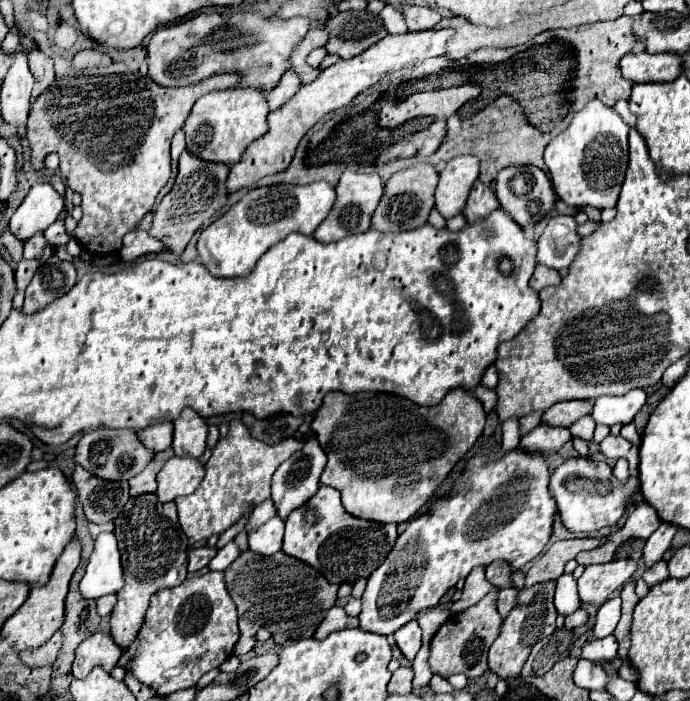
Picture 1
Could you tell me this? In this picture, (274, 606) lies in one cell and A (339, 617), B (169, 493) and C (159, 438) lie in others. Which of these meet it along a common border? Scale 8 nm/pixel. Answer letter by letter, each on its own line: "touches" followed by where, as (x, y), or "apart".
A: touches (322, 619)
B: apart
C: apart

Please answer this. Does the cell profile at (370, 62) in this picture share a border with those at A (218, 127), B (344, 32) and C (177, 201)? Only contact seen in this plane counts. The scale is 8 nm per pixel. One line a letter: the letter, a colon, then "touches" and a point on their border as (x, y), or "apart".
A: touches (254, 140)
B: touches (363, 50)
C: touches (226, 180)

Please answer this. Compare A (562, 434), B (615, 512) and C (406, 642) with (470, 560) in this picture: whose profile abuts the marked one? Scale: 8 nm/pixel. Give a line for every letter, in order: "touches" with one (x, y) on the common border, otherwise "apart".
A: touches (532, 451)
B: touches (552, 494)
C: touches (402, 625)

